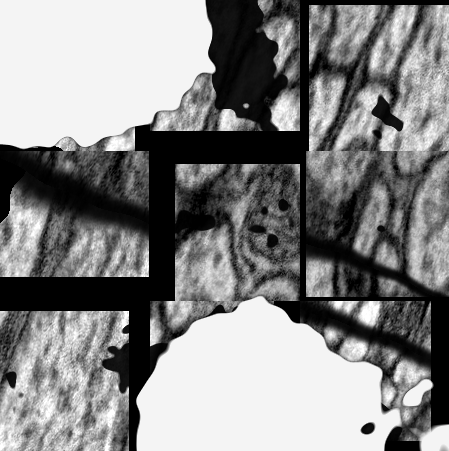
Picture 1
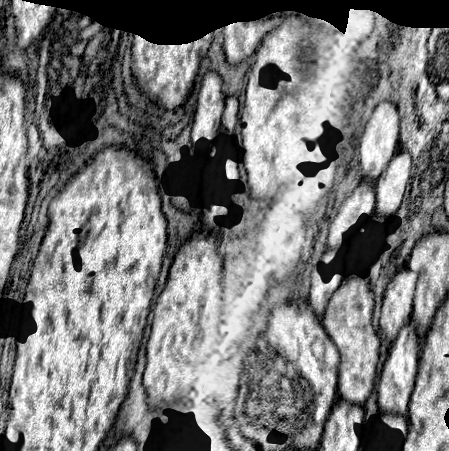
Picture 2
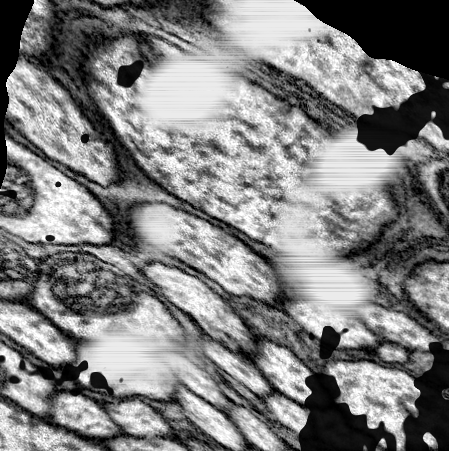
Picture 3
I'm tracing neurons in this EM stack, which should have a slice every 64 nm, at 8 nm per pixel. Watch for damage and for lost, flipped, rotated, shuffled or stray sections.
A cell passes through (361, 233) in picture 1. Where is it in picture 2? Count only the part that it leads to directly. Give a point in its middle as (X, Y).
(207, 123)

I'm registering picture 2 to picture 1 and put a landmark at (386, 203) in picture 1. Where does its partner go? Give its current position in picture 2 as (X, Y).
(218, 91)

